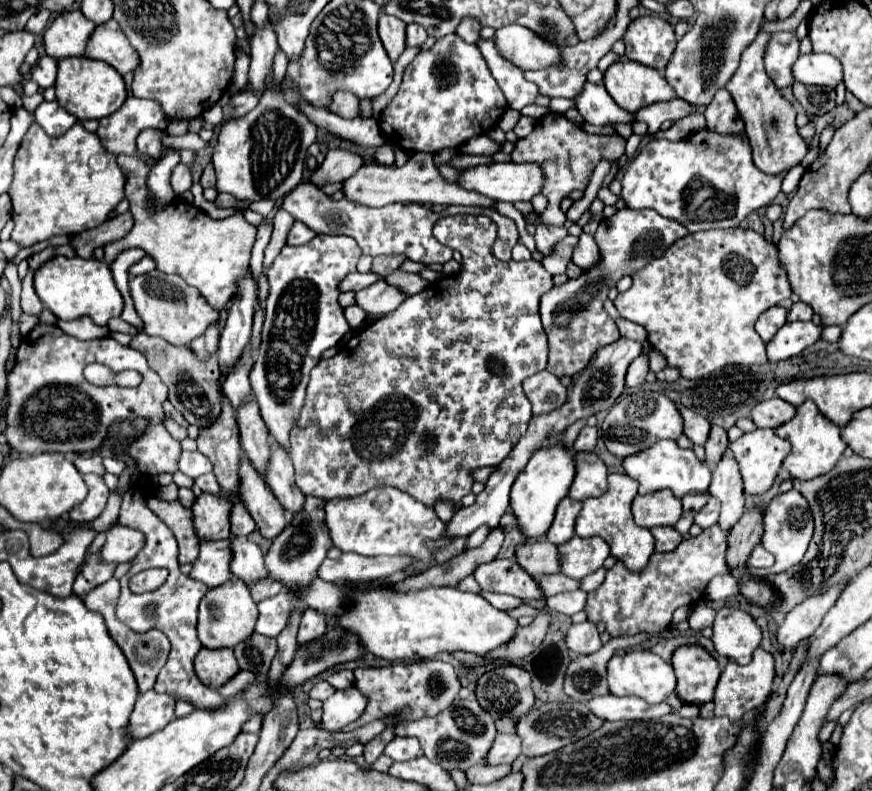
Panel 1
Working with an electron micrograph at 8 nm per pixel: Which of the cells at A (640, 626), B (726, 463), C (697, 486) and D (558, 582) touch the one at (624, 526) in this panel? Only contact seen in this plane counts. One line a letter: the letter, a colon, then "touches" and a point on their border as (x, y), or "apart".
A: touches (635, 570)
B: apart
C: touches (634, 480)
D: apart

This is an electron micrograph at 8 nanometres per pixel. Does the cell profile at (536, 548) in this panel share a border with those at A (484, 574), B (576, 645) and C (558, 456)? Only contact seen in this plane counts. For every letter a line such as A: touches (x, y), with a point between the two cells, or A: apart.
A: touches (524, 569)
B: apart
C: touches (536, 539)

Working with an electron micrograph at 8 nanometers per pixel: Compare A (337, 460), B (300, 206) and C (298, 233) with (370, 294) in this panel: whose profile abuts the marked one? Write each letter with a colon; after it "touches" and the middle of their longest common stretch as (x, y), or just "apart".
A: touches (396, 307)
B: apart
C: apart

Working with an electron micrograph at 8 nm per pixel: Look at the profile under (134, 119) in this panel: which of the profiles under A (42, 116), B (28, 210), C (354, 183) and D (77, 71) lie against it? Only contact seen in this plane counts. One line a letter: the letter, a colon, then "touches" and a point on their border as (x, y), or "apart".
A: apart
B: touches (103, 146)
C: apart
D: touches (116, 111)

